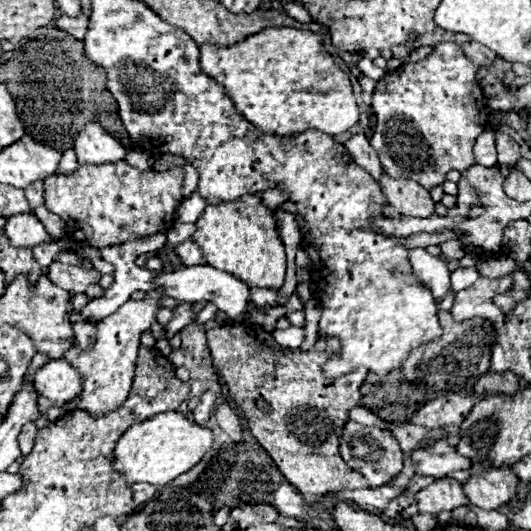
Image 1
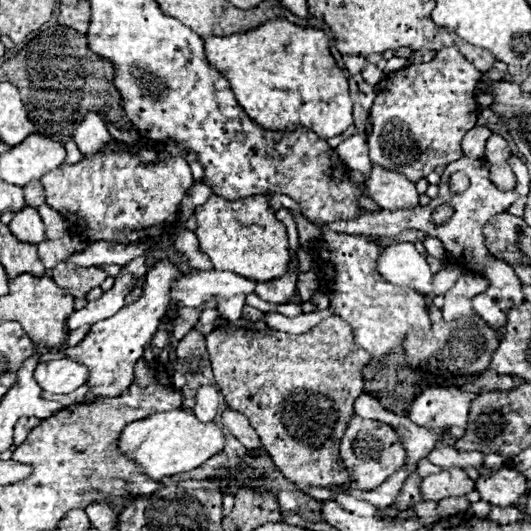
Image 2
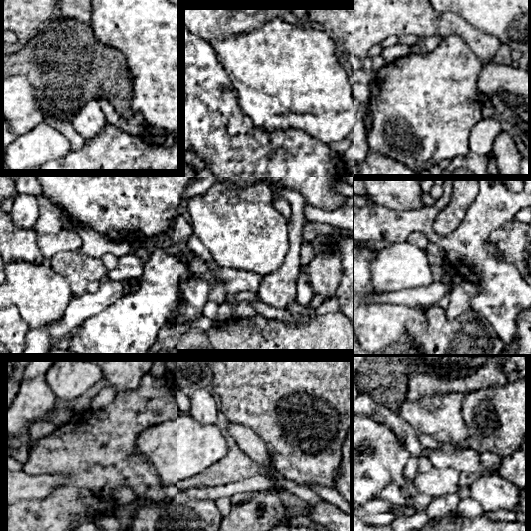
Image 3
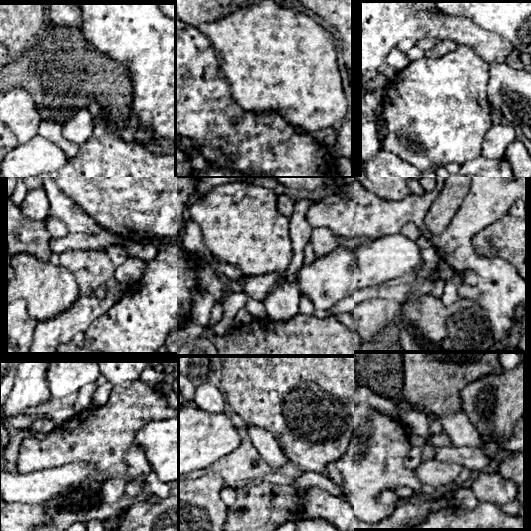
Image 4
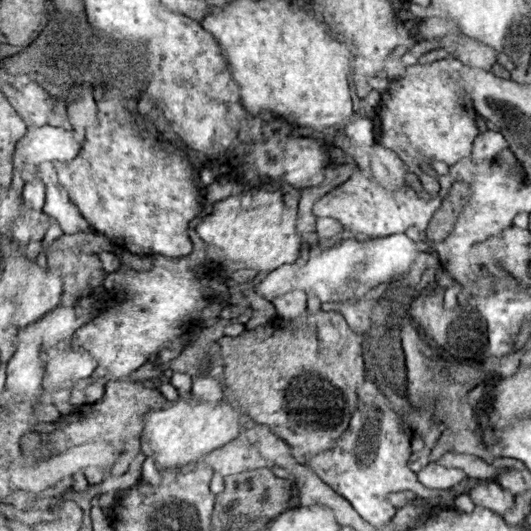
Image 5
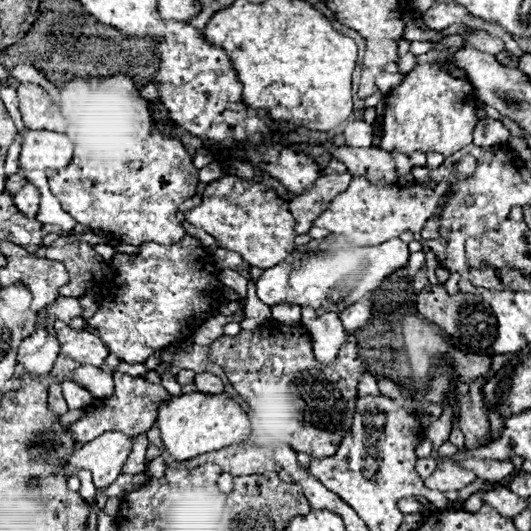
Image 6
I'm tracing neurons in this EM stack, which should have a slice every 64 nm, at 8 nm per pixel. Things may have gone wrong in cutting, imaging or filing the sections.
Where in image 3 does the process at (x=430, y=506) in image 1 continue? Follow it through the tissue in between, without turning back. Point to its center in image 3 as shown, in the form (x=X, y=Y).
(x=439, y=482)

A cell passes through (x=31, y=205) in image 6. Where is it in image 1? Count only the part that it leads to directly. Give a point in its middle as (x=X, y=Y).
(x=25, y=230)

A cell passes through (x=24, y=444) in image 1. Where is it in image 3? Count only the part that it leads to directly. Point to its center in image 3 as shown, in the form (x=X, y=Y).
(x=43, y=429)

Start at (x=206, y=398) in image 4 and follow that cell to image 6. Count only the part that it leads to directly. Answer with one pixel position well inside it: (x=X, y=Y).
(x=208, y=384)

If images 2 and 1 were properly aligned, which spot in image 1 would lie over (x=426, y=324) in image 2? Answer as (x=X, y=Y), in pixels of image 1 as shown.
(x=433, y=324)

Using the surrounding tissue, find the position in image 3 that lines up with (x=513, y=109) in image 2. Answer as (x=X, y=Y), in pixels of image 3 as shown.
(x=518, y=101)

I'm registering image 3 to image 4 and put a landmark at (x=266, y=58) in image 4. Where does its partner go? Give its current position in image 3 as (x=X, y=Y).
(x=276, y=69)

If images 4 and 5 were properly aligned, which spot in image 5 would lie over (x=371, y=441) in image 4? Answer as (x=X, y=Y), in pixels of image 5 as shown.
(x=376, y=441)

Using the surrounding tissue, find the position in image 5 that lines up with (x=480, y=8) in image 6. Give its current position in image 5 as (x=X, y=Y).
(x=470, y=21)

